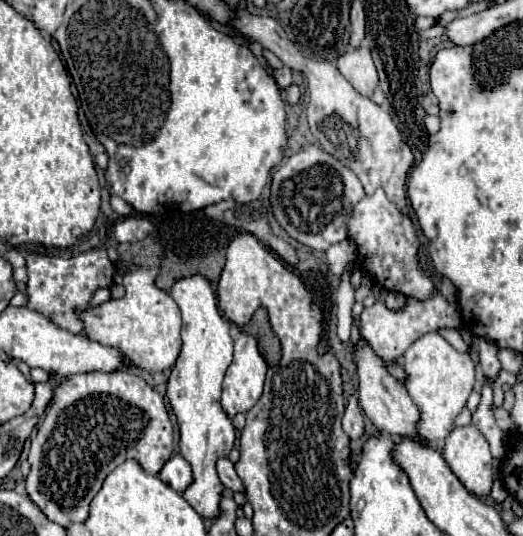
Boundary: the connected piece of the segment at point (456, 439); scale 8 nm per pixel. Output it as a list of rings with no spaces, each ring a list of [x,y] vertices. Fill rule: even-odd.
[[[455,427],[445,439],[443,459],[469,493],[477,495],[481,501],[489,497],[493,485],[493,457],[489,443],[477,427]]]

